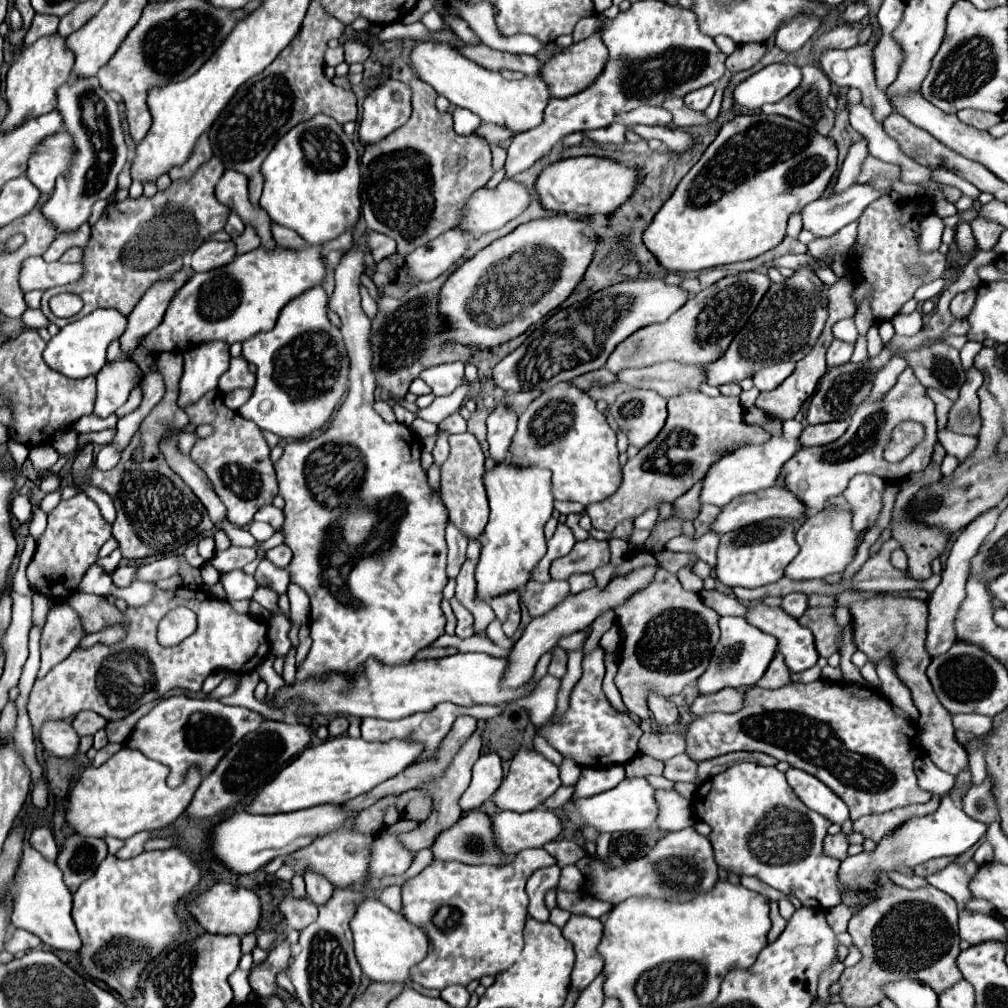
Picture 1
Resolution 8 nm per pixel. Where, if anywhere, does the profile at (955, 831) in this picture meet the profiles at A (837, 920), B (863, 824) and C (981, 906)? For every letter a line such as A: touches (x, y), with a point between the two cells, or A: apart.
A: touches (849, 905)
B: touches (911, 819)
C: apart

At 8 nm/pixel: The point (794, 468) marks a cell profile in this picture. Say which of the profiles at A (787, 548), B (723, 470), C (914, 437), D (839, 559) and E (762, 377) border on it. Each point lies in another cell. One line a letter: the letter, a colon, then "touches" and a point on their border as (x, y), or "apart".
A: apart
B: touches (784, 464)
C: touches (912, 422)
D: touches (822, 509)
E: apart

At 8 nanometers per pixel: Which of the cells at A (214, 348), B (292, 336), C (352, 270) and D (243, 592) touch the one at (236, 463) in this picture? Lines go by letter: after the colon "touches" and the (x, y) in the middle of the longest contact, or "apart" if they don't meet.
A: touches (201, 397)
B: touches (249, 420)
C: touches (276, 479)
D: apart

